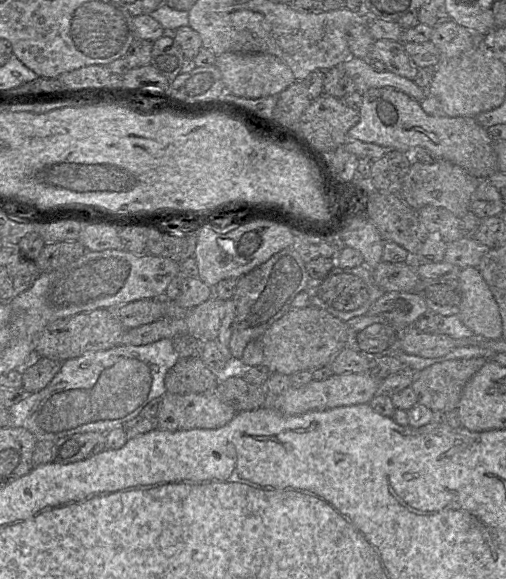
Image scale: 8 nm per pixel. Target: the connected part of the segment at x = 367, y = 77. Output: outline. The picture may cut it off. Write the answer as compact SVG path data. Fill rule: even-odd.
M351 55L341 64L343 70L353 80L356 91L363 93L370 88L392 87L417 101L427 96L427 90L419 87L413 80L394 74L388 70L376 71L366 59Z

